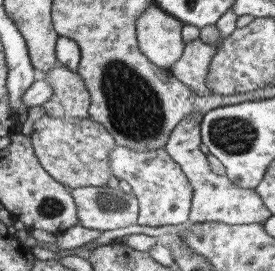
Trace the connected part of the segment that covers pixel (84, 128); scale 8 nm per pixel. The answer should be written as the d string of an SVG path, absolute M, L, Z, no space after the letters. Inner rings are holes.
M43 115L34 122L29 138L42 169L65 187L102 187L111 176L108 153L114 149L114 140L100 123L91 118Z

